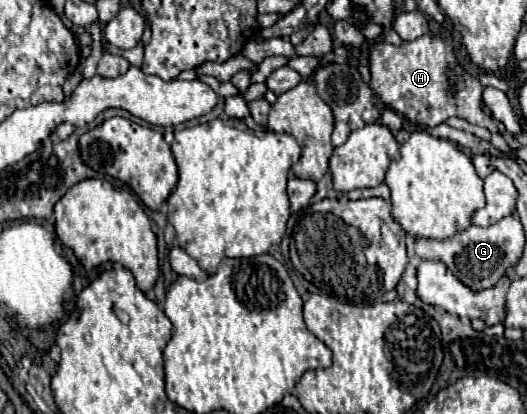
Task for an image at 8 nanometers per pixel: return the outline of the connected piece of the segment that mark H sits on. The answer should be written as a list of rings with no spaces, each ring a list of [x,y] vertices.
[[[431,33],[415,39],[403,41],[399,47],[379,41],[373,43],[369,49],[369,71],[371,71],[371,89],[381,97],[385,107],[401,113],[415,125],[435,127],[445,123],[449,117],[463,117],[473,125],[487,127],[491,133],[497,133],[497,125],[491,117],[487,117],[481,109],[481,83],[471,77],[461,67],[461,91],[453,95],[449,91],[447,81],[447,67],[455,63],[453,47]]]

